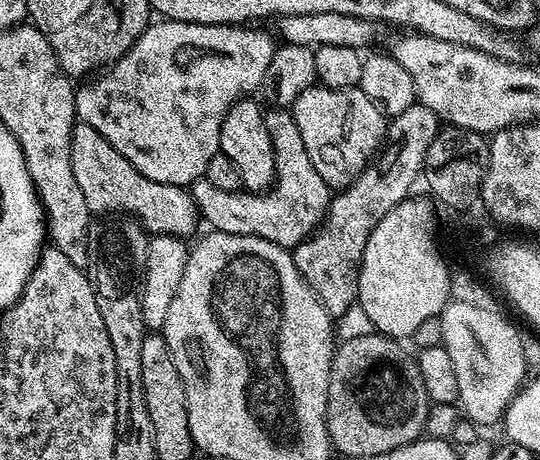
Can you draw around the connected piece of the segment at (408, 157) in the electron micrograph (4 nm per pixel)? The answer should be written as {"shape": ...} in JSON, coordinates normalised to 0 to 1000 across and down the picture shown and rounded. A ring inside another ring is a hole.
{"shape":[[[776,226],[752,235],[743,248],[724,250],[711,307],[681,363],[639,413],[613,424],[593,489],[539,546],[552,591],[617,693],[630,691],[641,670],[661,663],[678,522],[685,522],[685,504],[700,496],[700,478],[765,420],[763,402],[780,393],[785,374],[789,330],[817,280],[817,259],[796,243],[796,235]]]}

